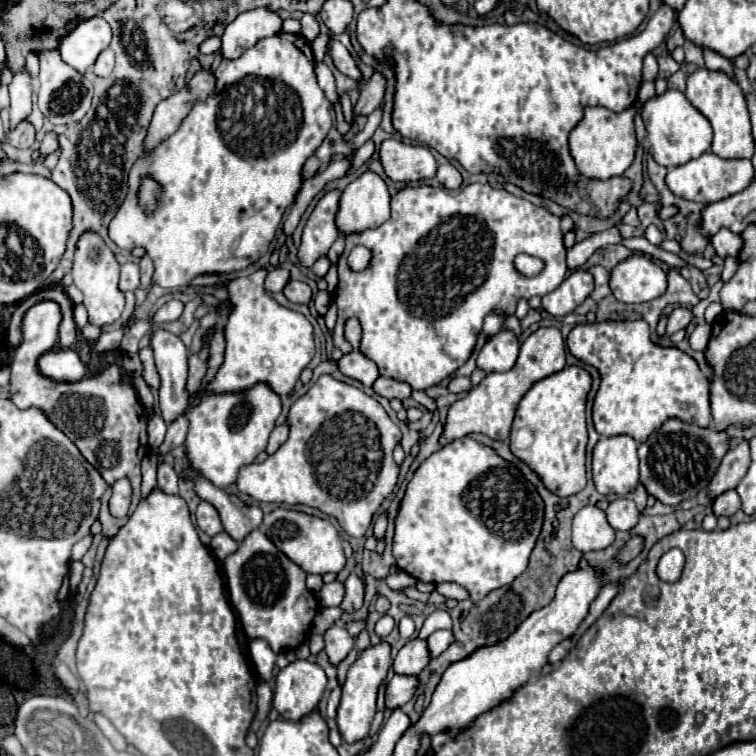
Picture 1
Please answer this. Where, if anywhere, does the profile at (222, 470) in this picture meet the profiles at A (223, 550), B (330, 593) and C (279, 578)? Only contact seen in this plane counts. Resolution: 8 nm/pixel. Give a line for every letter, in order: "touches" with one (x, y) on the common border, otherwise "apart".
A: apart
B: apart
C: apart

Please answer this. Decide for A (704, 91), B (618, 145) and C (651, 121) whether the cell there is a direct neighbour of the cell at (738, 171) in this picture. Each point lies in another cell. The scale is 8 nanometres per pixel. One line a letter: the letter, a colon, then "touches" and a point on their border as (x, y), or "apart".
A: touches (728, 158)
B: apart
C: touches (689, 160)

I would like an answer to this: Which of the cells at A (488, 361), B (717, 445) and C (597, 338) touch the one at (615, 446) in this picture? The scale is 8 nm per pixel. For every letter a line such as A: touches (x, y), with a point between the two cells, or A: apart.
A: apart
B: touches (638, 463)
C: touches (622, 434)

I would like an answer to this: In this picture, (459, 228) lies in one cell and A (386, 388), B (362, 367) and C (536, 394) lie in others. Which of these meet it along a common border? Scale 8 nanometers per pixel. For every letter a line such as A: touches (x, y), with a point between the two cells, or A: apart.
A: touches (398, 379)
B: touches (370, 359)
C: apart

